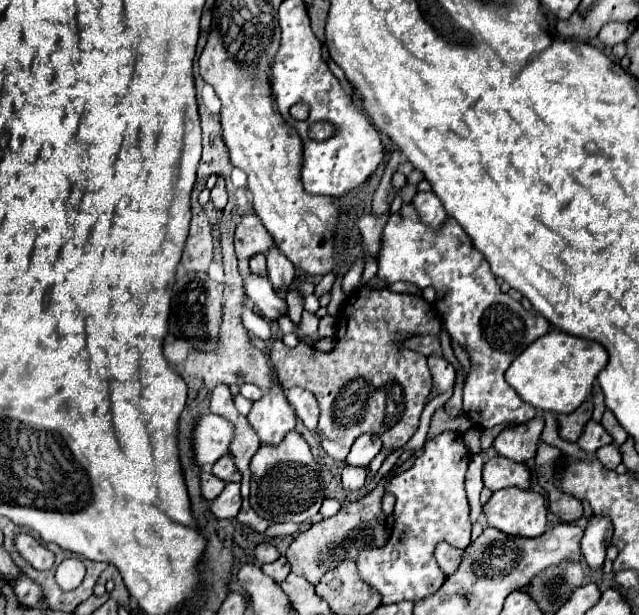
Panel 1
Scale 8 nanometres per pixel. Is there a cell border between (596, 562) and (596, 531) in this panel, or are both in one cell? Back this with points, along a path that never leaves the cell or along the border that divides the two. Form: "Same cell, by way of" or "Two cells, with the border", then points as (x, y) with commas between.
Same cell, by way of (597, 547)

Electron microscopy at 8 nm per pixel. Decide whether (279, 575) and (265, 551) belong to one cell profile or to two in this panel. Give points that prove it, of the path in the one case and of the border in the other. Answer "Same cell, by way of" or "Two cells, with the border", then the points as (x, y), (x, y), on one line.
Two cells, with the border (261, 564), (272, 563), (272, 561), (276, 561), (276, 559), (279, 559), (282, 556)

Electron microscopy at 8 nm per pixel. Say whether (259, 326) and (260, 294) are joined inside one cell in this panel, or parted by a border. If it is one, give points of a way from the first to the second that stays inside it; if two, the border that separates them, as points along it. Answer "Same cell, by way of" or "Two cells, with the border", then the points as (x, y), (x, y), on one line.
Two cells, with the border (246, 296), (253, 302), (253, 306), (260, 312), (261, 316), (270, 322)

